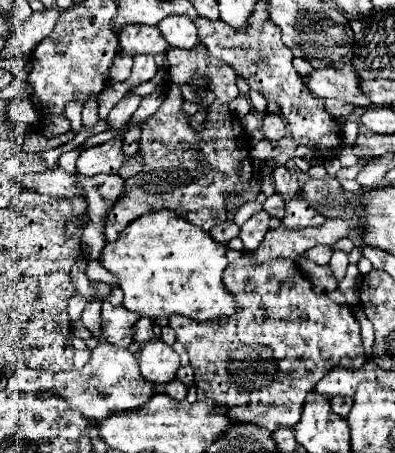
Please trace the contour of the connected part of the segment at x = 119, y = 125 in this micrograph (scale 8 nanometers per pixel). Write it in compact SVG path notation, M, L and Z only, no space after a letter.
M129 93L123 101L119 101L117 107L113 107L113 109L109 111L109 115L107 115L107 125L109 125L109 129L117 129L117 131L123 129L123 127L129 123L131 115L137 111L139 103L141 103L141 97L131 95L131 93Z

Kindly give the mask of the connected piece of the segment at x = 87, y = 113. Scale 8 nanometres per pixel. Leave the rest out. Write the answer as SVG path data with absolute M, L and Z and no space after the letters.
M89 97L83 107L83 125L93 127L97 123L97 97Z

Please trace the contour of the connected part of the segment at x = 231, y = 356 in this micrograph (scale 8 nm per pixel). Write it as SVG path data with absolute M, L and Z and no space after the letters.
M243 255L227 265L223 281L227 283L229 293L235 293L235 315L227 319L215 319L215 323L199 323L183 315L169 317L169 325L175 329L177 341L181 341L187 349L189 361L195 367L199 399L213 397L221 401L229 391L235 391L239 397L247 399L245 405L251 403L249 421L263 425L269 431L277 431L279 427L295 427L295 423L299 423L305 395L315 387L317 381L323 379L329 369L341 363L345 369L353 371L365 363L359 321L353 317L351 309L331 301L325 293L315 293L295 261L269 261L267 265L251 265L251 257Z

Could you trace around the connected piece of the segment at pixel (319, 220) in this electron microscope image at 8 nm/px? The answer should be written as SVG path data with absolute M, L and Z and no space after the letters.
M291 199L285 207L283 225L285 227L321 227L325 223L325 217L319 215L315 209L311 209L305 201Z

